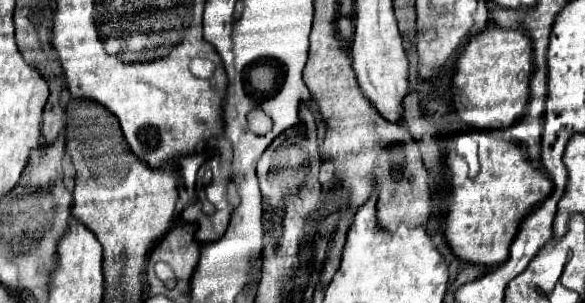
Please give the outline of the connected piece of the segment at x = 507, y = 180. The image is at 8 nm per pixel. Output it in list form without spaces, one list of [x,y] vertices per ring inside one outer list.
[[[512,145],[506,151],[480,151],[480,175],[468,179],[466,163],[462,157],[448,153],[448,183],[450,183],[450,197],[446,201],[446,217],[444,217],[444,235],[448,245],[456,257],[476,265],[500,265],[508,259],[510,243],[514,241],[520,223],[526,215],[532,213],[536,205],[540,205],[552,191],[554,183],[542,185],[542,171],[534,169],[526,159],[524,151],[518,145]]]

